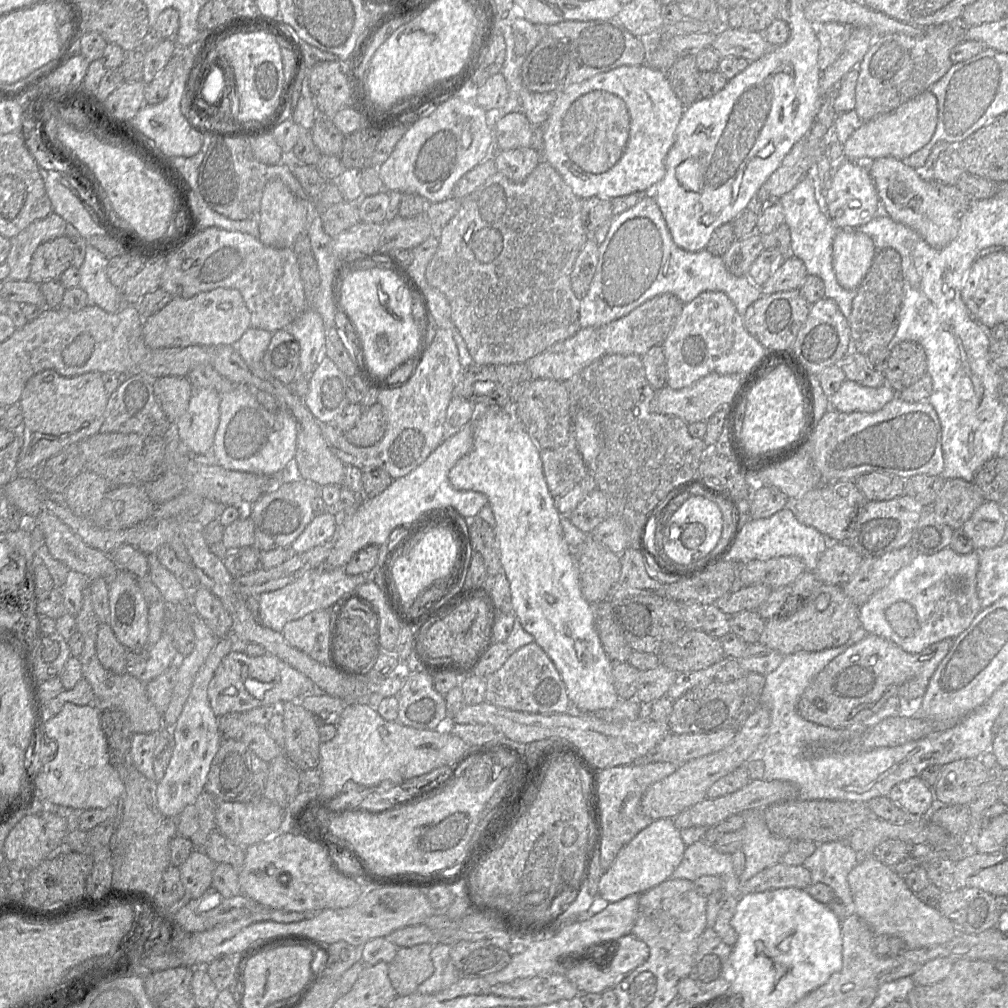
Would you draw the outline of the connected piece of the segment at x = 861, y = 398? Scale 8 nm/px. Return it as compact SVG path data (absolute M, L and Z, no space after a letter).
M846 379L839 390L830 397L831 409L843 413L872 413L883 408L898 394L887 384L867 387Z

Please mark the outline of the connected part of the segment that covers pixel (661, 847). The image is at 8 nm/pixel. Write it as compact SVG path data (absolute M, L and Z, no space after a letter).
M673 819L654 820L636 834L604 870L598 884L598 895L607 902L616 902L632 894L642 894L668 880L682 861L685 845Z

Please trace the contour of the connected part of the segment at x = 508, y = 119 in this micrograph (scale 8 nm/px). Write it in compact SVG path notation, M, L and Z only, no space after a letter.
M509 113L495 125L494 136L501 151L532 145L533 127L522 113Z

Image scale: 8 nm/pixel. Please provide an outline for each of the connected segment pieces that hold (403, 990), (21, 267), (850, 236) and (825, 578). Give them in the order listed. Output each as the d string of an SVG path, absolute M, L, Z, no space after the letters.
M423 943L398 949L388 967L388 977L397 996L416 992L417 987L433 974L433 946Z
M51 212L48 216L32 222L16 236L10 238L11 249L6 262L9 265L9 279L29 279L31 260L36 249L44 242L64 235L66 221Z
M838 229L832 247L832 262L839 285L857 289L865 278L876 250L872 239L856 229Z
M829 543L819 557L815 575L821 583L844 585L858 570L863 557L843 543Z

